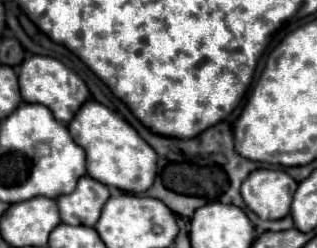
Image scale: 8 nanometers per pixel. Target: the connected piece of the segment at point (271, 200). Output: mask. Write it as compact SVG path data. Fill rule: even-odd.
M257 169L241 185L245 205L261 219L283 219L291 211L297 181L281 169Z

